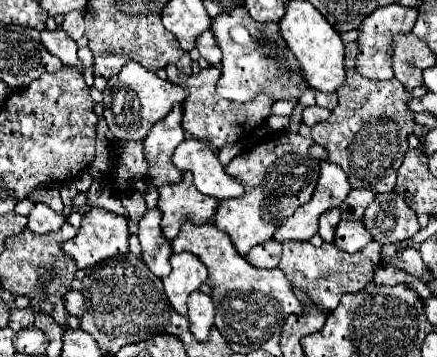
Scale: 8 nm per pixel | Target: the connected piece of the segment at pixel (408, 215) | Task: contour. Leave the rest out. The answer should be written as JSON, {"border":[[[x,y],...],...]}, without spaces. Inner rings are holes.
{"border":[[[395,191],[375,195],[375,199],[365,209],[363,225],[381,245],[401,243],[419,231],[415,211],[407,207],[405,201],[395,195]]]}

